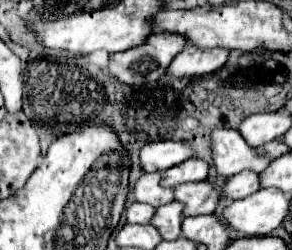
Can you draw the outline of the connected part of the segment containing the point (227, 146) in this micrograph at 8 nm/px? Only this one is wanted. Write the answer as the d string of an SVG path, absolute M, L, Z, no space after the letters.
M215 129L211 133L211 151L217 175L221 177L233 177L245 169L261 173L271 163L271 159L259 157L235 129Z

